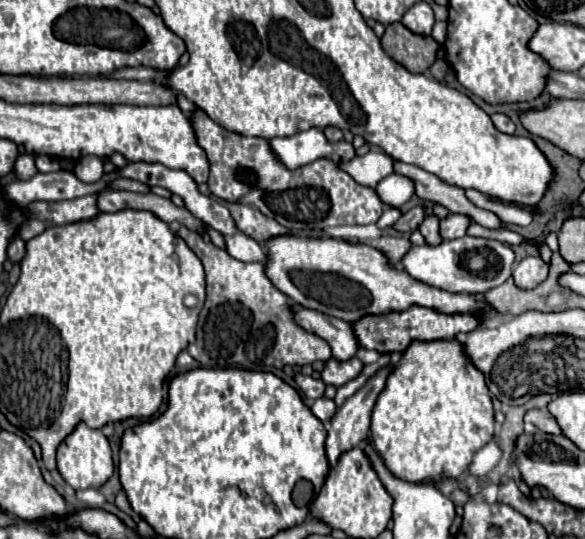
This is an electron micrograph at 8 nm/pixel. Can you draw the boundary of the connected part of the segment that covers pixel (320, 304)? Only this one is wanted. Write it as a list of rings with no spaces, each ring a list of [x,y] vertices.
[[[275,235],[263,245],[267,253],[265,275],[271,283],[295,303],[317,309],[325,315],[353,323],[363,315],[383,315],[391,311],[405,311],[411,305],[429,307],[445,315],[479,315],[481,321],[489,321],[497,315],[483,297],[467,293],[449,293],[437,287],[427,287],[397,269],[389,259],[375,247],[365,243],[349,243],[343,239],[309,239],[301,235]]]

